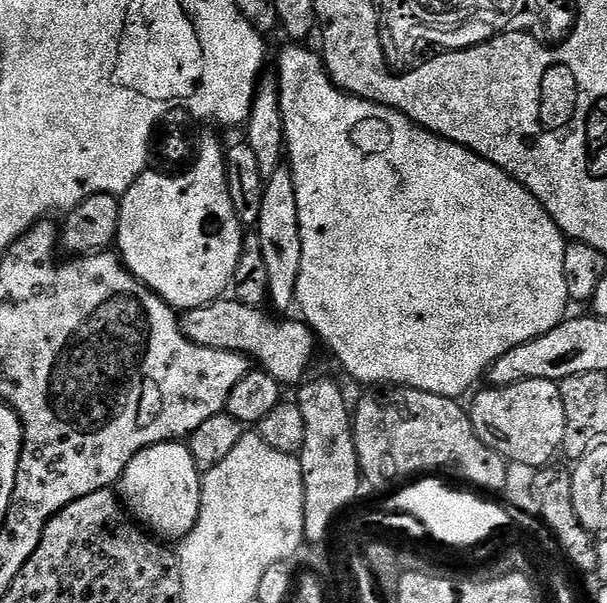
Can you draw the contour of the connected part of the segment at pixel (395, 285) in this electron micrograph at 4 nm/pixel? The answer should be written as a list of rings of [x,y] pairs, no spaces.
[[[291,42],[286,46],[288,48],[279,56],[277,79],[279,81],[279,97],[281,98],[279,109],[283,115],[285,156],[289,161],[293,186],[297,190],[297,214],[301,222],[301,274],[297,274],[297,294],[295,295],[295,304],[300,312],[298,312],[298,315],[302,317],[322,343],[323,340],[327,343],[328,350],[339,359],[340,366],[353,379],[367,384],[363,386],[402,386],[425,390],[429,394],[463,398],[467,391],[470,393],[476,387],[474,384],[479,379],[481,381],[484,379],[485,373],[491,369],[493,362],[497,362],[497,358],[501,358],[501,354],[509,354],[509,350],[515,349],[516,346],[525,346],[525,342],[529,342],[538,336],[544,336],[546,332],[563,323],[568,315],[567,307],[569,307],[567,287],[565,286],[565,250],[567,249],[568,241],[565,239],[561,229],[553,222],[553,218],[549,218],[549,214],[541,206],[541,202],[537,202],[537,198],[533,198],[533,194],[529,194],[529,190],[525,190],[525,186],[521,186],[509,174],[505,174],[505,170],[493,166],[493,162],[481,158],[473,150],[469,150],[452,140],[446,140],[443,136],[438,136],[427,128],[422,128],[420,124],[410,120],[405,114],[388,108],[386,104],[375,104],[371,100],[362,100],[359,96],[352,96],[344,92],[342,88],[337,87],[331,80],[331,75],[327,73],[327,65],[323,63],[323,57],[318,51],[310,52],[309,49],[303,48],[307,46],[299,42]]]

